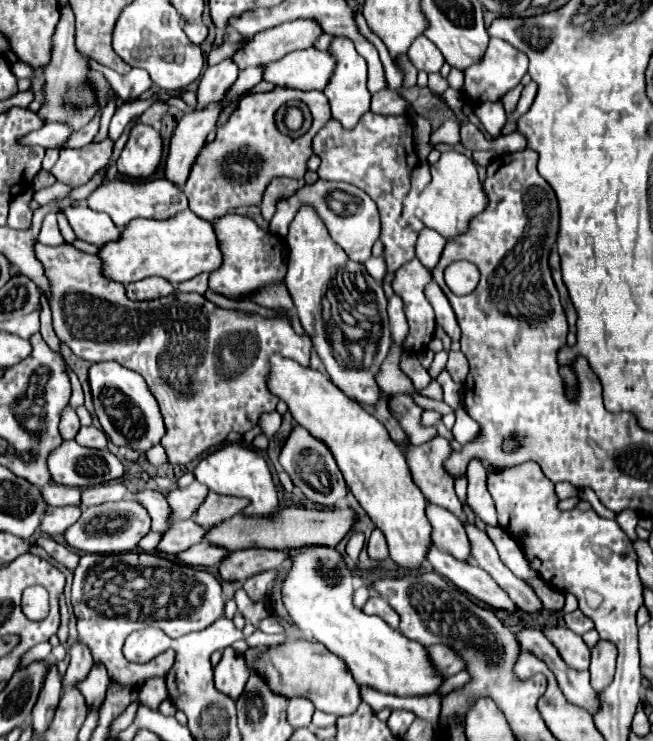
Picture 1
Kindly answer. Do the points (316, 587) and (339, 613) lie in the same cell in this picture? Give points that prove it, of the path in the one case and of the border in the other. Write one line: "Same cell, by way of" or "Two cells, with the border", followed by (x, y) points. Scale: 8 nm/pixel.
Same cell, by way of (329, 602)

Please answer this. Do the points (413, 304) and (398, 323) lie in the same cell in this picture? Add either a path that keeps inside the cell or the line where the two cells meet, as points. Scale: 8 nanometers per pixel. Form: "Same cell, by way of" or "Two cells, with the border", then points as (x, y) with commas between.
Two cells, with the border (395, 294), (398, 295), (400, 299), (402, 299), (404, 313), (406, 314), (406, 319), (409, 327), (408, 336), (405, 336), (402, 347)

